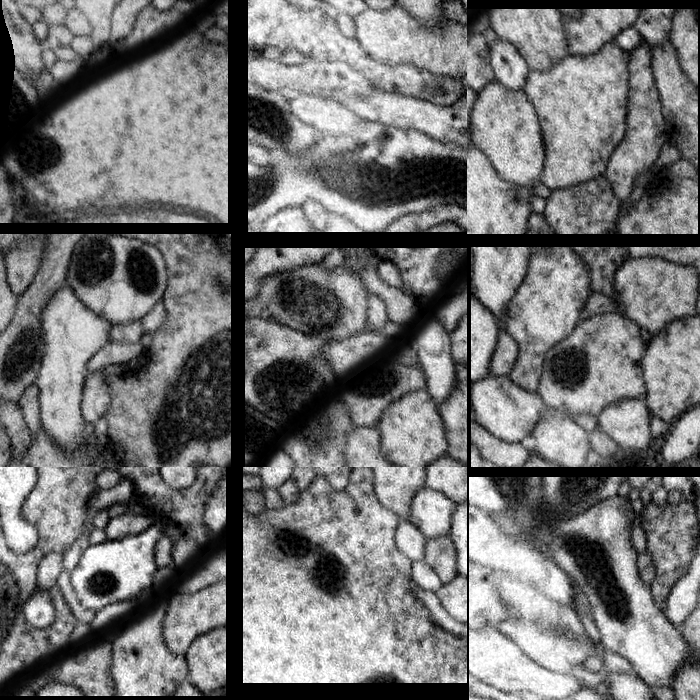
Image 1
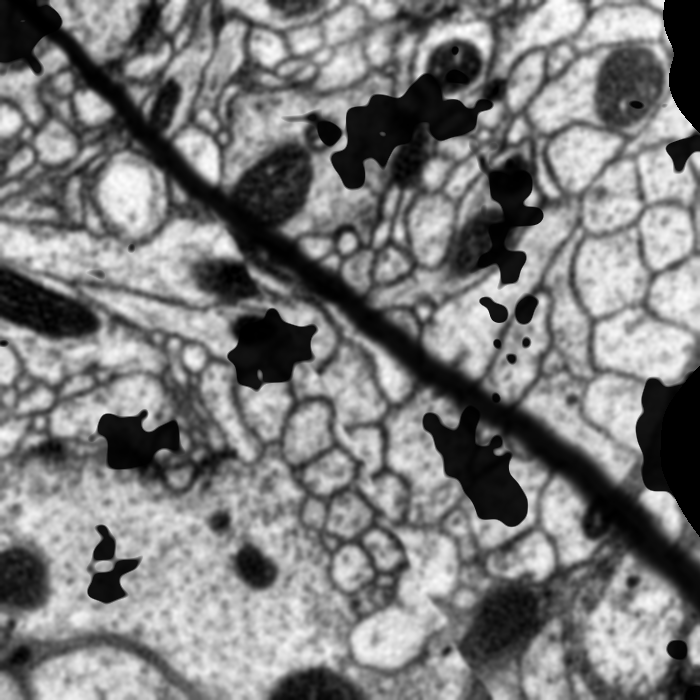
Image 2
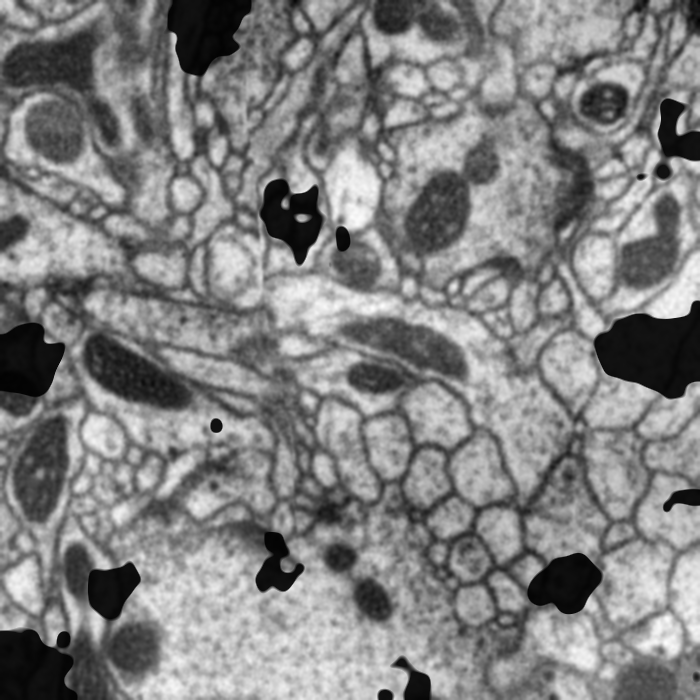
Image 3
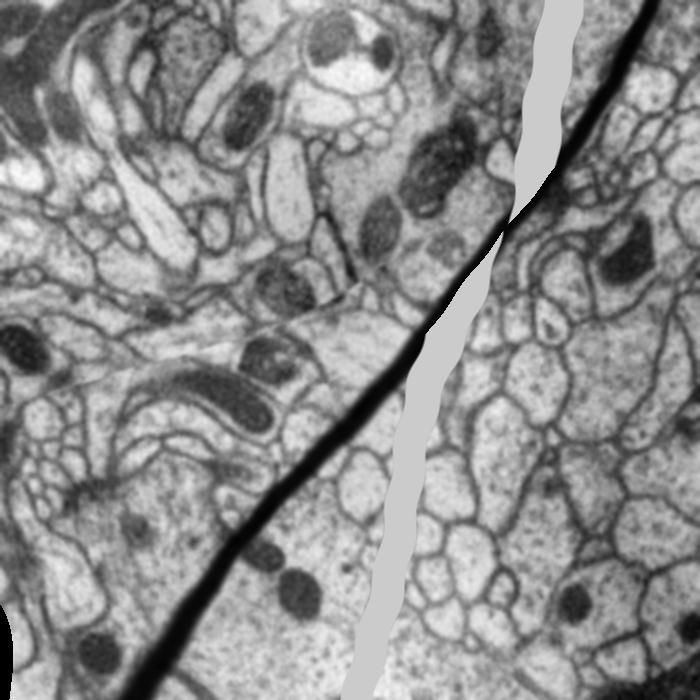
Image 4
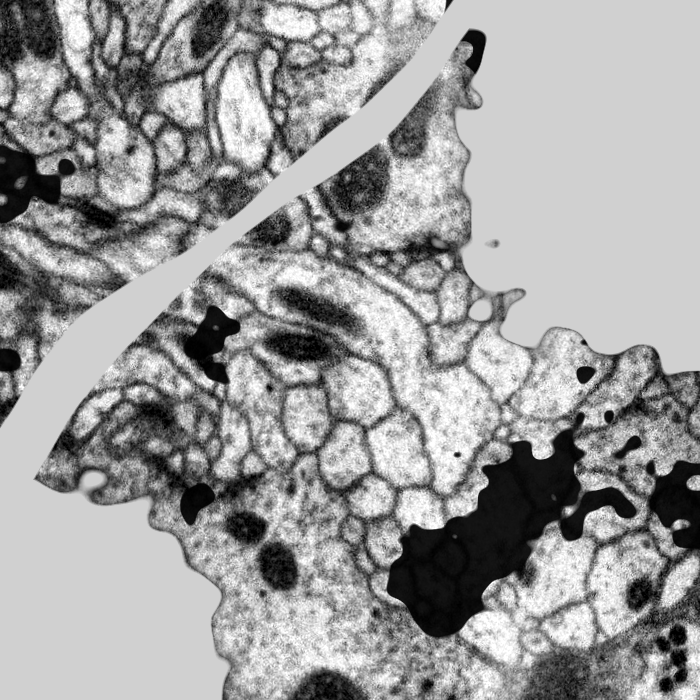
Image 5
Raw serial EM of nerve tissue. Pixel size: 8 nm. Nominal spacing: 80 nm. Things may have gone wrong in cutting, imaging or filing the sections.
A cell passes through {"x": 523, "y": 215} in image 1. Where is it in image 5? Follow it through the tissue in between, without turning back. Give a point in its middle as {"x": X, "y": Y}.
{"x": 374, "y": 325}

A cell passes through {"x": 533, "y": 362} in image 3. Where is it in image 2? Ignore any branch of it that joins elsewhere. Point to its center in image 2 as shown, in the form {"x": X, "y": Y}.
{"x": 492, "y": 214}

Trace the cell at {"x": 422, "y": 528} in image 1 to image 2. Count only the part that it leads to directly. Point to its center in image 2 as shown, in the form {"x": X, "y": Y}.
{"x": 333, "y": 471}

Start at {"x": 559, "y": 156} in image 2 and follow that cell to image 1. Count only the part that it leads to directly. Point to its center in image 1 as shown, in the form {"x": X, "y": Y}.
{"x": 188, "y": 616}

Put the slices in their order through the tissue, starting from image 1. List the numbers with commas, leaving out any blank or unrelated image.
1, 4, 5, 3, 2

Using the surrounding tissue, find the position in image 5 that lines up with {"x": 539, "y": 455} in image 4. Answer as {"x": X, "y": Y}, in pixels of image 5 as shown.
{"x": 496, "y": 428}

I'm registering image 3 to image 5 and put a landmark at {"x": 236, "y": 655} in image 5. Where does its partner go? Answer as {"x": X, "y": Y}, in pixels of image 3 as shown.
{"x": 327, "y": 682}

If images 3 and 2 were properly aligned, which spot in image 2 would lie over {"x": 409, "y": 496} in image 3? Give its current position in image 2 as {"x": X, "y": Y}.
{"x": 291, "y": 455}

